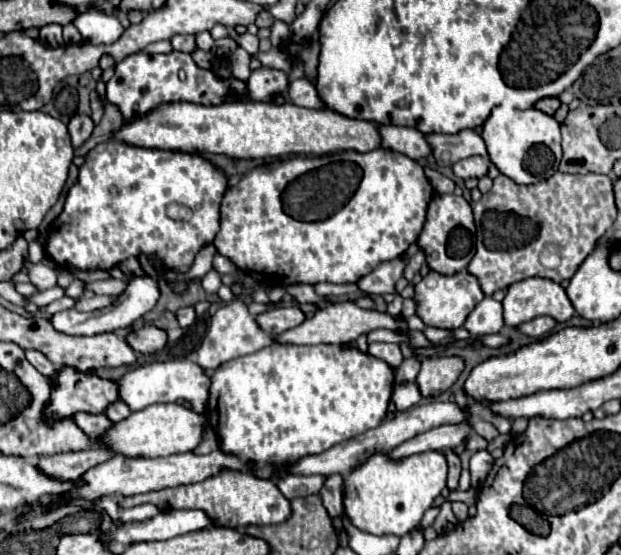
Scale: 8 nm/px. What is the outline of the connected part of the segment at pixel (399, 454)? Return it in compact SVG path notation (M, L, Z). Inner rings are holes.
M443 426L443 428L433 428L431 432L419 434L407 442L403 442L401 446L397 446L395 450L391 450L387 456L391 460L403 460L407 456L413 454L421 454L421 452L429 452L429 450L447 450L447 448L455 448L459 446L467 434L471 434L473 428L455 428L455 426Z

